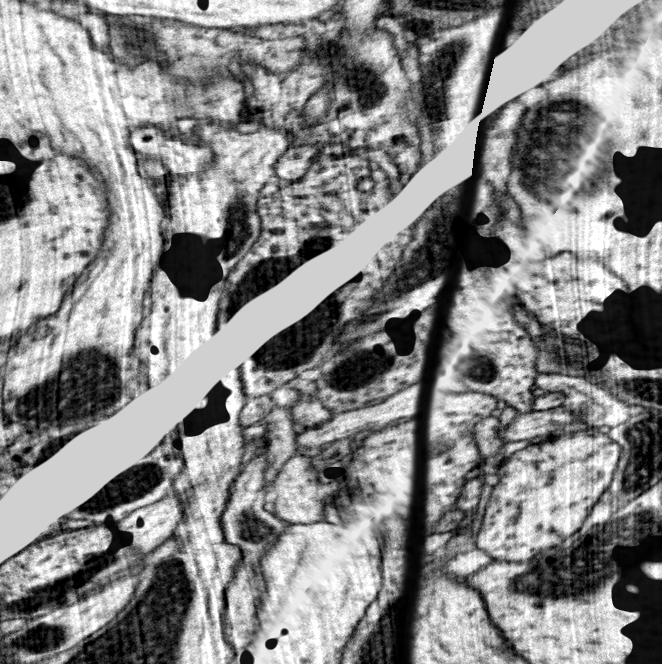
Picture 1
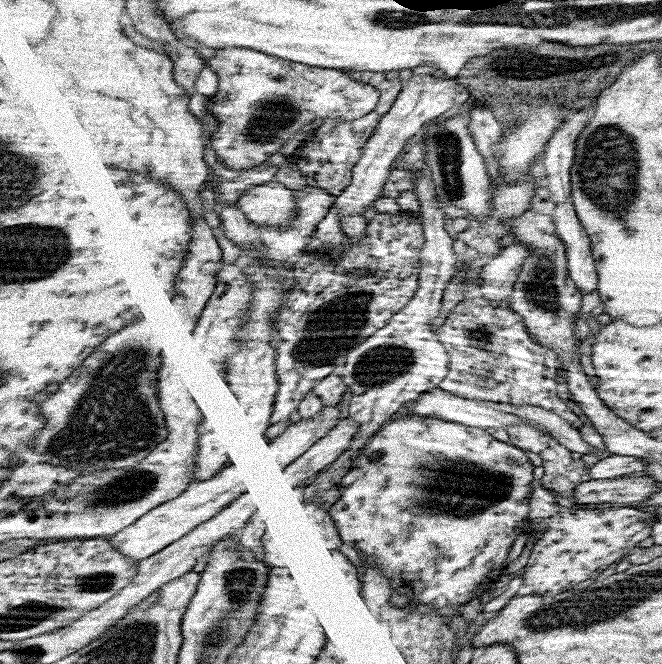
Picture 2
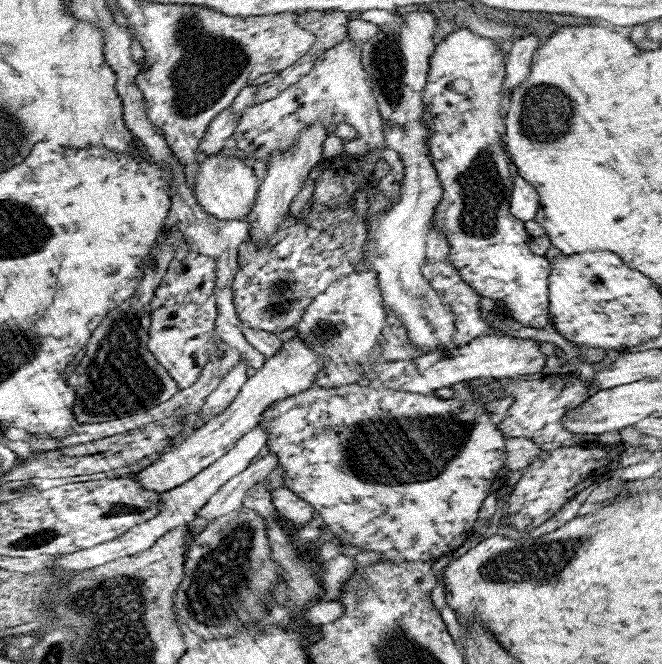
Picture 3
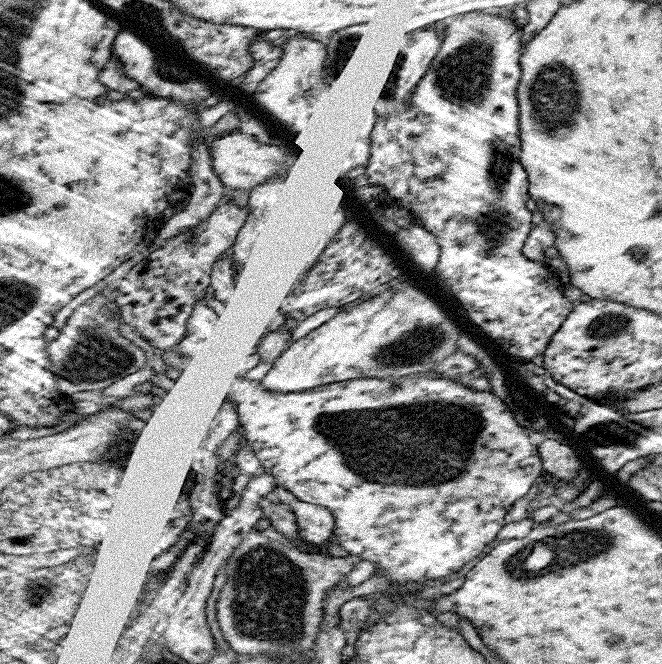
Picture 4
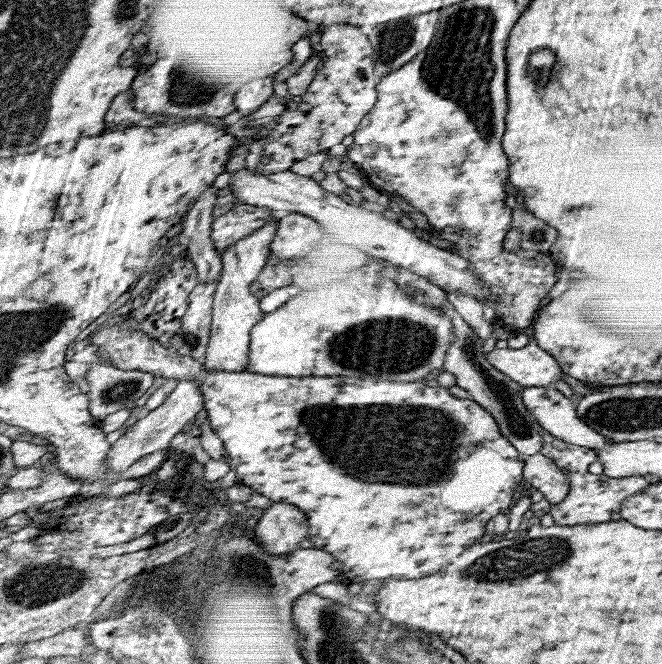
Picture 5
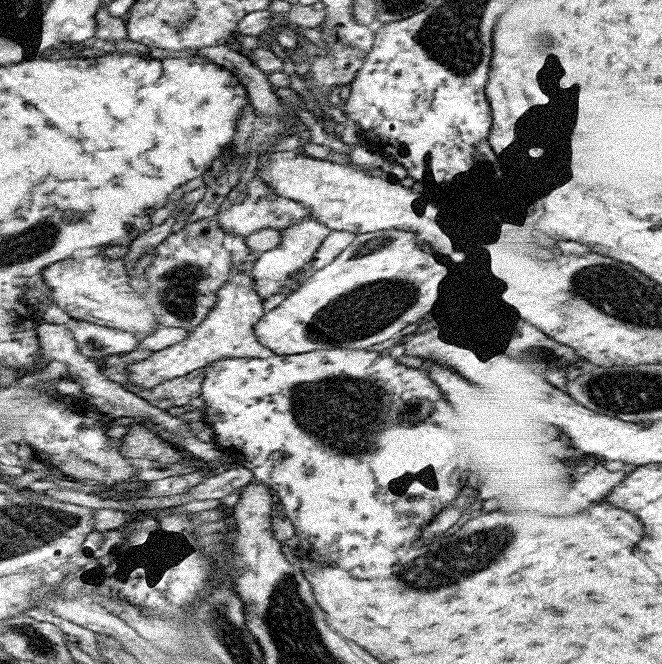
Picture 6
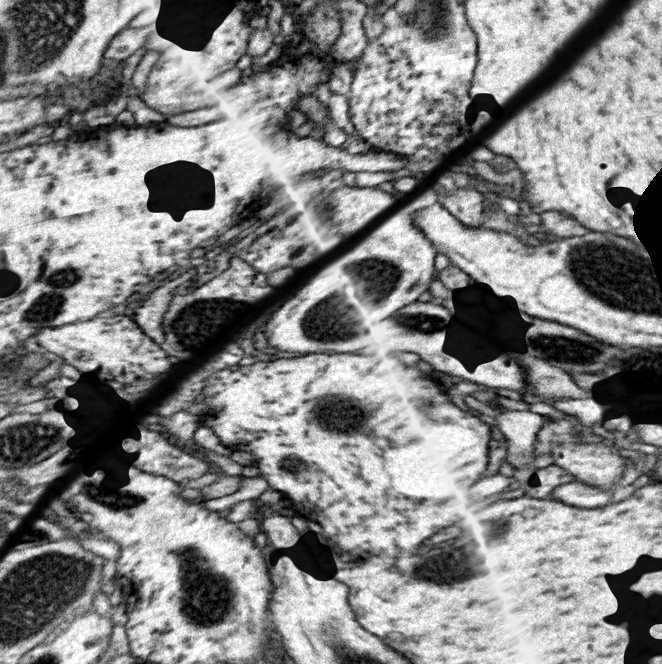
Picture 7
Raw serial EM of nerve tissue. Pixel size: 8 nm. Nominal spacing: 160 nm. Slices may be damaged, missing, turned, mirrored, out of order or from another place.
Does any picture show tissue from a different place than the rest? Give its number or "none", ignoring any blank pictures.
none

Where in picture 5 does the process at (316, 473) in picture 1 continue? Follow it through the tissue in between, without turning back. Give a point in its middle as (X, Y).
(282, 528)

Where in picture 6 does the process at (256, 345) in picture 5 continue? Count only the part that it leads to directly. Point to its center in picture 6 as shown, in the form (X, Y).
(372, 294)

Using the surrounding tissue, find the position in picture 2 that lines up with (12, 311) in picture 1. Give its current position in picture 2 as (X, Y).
(27, 365)

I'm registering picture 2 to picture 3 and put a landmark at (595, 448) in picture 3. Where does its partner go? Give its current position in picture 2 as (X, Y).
(623, 520)

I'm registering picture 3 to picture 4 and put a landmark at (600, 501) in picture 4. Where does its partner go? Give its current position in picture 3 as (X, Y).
(561, 511)

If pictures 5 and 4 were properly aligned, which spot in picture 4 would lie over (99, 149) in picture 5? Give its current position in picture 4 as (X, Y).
(88, 112)

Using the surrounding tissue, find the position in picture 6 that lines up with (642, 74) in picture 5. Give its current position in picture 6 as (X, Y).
(630, 73)

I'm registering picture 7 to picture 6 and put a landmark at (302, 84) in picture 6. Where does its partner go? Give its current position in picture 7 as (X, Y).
(302, 111)

